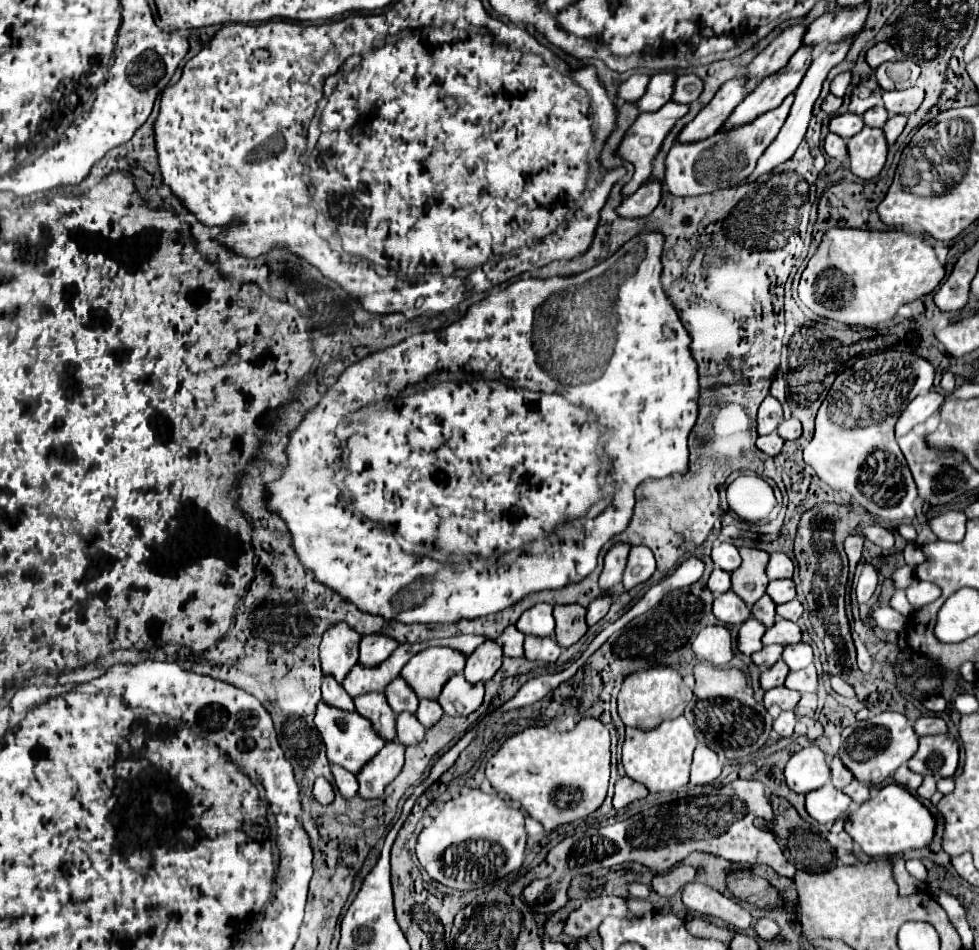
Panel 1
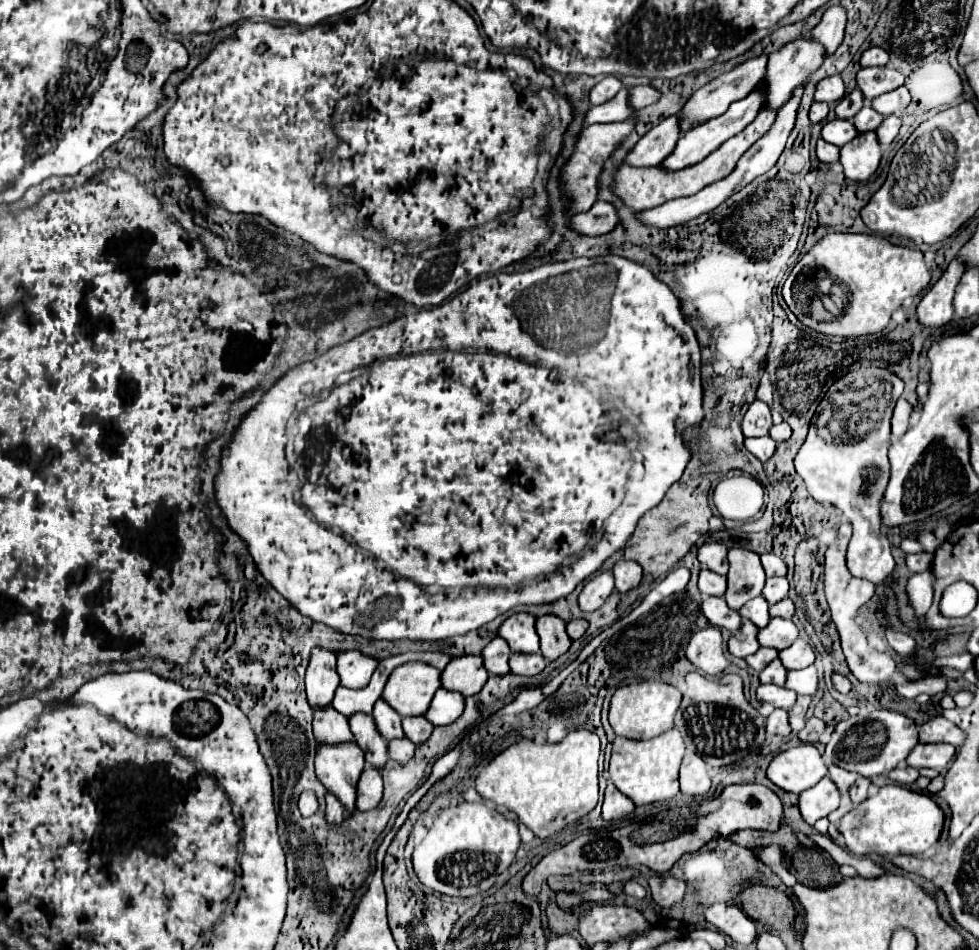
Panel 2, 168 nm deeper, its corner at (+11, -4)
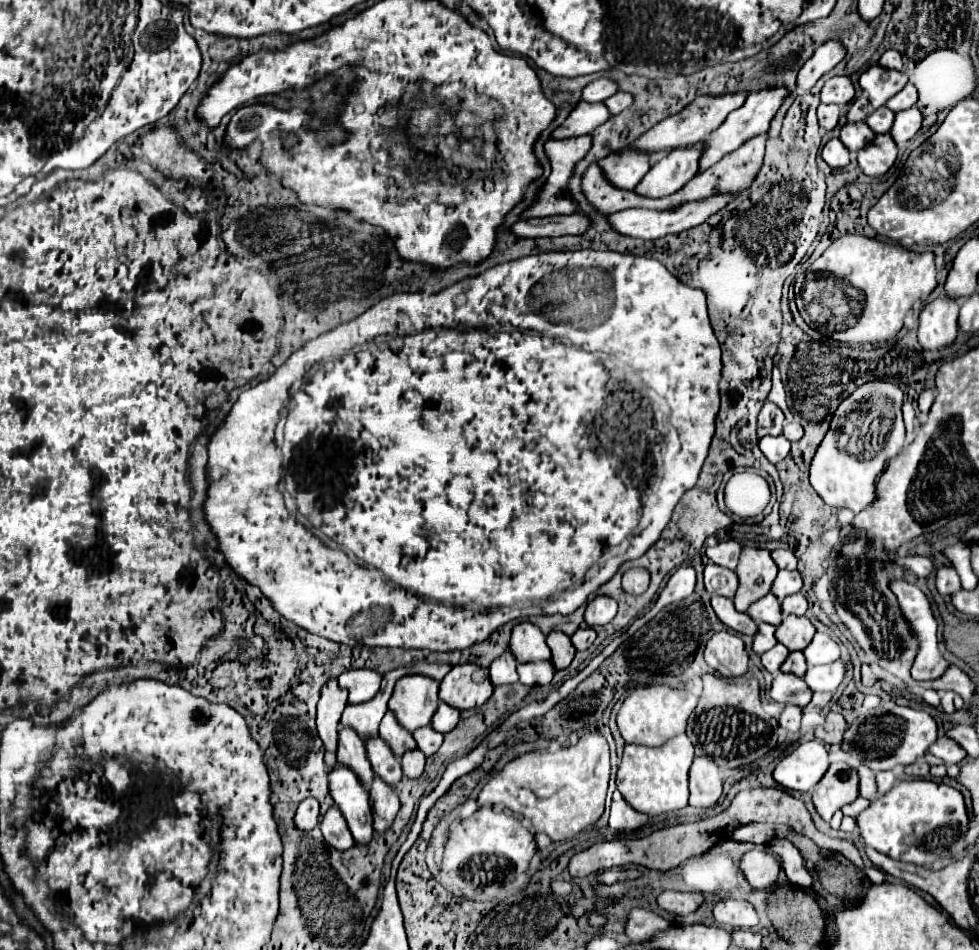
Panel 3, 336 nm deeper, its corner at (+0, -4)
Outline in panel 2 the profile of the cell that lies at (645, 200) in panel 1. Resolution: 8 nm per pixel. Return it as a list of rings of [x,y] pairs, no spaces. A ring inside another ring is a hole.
[[[597,201],[597,203],[593,203],[593,207],[589,211],[575,213],[569,219],[571,231],[581,233],[581,235],[591,235],[591,237],[609,233],[615,225],[617,225],[615,207],[605,201]]]

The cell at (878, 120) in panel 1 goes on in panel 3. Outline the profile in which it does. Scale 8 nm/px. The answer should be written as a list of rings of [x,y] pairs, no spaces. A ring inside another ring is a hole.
[[[880,107],[880,109],[876,109],[874,113],[868,115],[866,123],[870,125],[870,129],[874,133],[888,133],[892,123],[894,123],[894,113],[888,107]]]

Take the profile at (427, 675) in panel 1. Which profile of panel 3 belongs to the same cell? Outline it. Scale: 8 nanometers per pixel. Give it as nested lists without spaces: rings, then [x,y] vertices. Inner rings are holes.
[[[406,675],[398,679],[388,709],[394,711],[408,731],[416,731],[418,727],[428,725],[436,713],[440,703],[438,691],[440,681],[426,675]]]

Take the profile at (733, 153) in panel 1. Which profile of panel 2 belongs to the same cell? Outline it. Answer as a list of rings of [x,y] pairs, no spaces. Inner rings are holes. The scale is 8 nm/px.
[[[761,111],[759,113],[759,119],[755,119],[755,123],[749,123],[739,135],[727,139],[719,149],[715,149],[709,157],[705,157],[703,161],[695,163],[693,167],[687,167],[683,171],[663,171],[661,167],[643,167],[643,169],[637,169],[637,167],[629,167],[629,165],[623,165],[623,167],[617,167],[617,173],[615,173],[615,179],[613,179],[613,193],[623,201],[623,205],[635,209],[635,211],[643,211],[643,209],[651,209],[651,207],[657,207],[659,203],[665,203],[669,199],[677,199],[677,197],[689,197],[689,195],[695,195],[697,191],[701,191],[703,187],[727,177],[739,157],[759,139],[763,137],[769,127],[773,125],[775,121],[775,113],[773,111]]]

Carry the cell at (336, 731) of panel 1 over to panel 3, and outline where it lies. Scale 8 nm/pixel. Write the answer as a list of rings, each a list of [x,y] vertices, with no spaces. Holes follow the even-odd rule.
[[[336,763],[334,767],[328,769],[328,783],[330,783],[330,795],[336,807],[346,817],[348,827],[354,835],[354,841],[368,843],[374,835],[374,827],[372,827],[368,791],[362,785],[360,777],[354,775],[350,767]]]

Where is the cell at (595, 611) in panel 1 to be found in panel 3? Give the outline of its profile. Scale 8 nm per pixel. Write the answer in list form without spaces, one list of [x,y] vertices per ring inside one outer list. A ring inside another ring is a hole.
[[[586,627],[586,629],[578,629],[574,635],[572,635],[572,643],[578,651],[584,651],[588,649],[596,639],[596,631],[592,627]]]

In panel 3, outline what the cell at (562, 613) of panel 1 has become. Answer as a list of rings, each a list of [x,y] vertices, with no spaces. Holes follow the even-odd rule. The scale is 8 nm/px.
[[[550,631],[548,637],[546,637],[546,643],[548,643],[550,651],[552,651],[554,667],[556,669],[566,669],[572,663],[574,655],[576,655],[576,647],[572,645],[570,637],[566,633],[562,633],[562,631]]]

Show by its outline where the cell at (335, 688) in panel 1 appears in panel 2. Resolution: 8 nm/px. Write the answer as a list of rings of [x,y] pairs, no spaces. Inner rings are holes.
[[[333,707],[313,709],[313,735],[317,745],[339,745],[353,741],[347,717],[339,715]]]

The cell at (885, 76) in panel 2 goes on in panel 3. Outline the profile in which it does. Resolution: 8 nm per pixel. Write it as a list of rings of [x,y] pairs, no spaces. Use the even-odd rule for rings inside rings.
[[[872,65],[860,75],[860,87],[868,93],[870,105],[874,109],[886,105],[886,101],[894,97],[906,83],[908,83],[906,73],[884,69],[880,65]]]

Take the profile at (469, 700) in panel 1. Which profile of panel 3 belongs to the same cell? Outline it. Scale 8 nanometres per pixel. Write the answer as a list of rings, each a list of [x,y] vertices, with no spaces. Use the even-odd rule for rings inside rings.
[[[442,701],[438,711],[432,717],[432,727],[436,731],[440,731],[440,733],[448,733],[448,731],[452,731],[458,725],[458,721],[460,721],[460,711],[456,707],[450,707],[448,703]]]

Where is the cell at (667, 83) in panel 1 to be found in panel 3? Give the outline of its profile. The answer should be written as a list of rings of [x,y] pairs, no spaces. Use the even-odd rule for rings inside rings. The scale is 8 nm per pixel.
[[[578,103],[570,117],[552,133],[552,139],[566,139],[566,137],[578,137],[588,135],[602,123],[610,119],[610,111],[604,103]]]

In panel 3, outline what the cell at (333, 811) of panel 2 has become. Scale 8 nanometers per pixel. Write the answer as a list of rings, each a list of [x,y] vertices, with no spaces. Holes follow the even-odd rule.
[[[338,807],[328,809],[328,813],[320,821],[320,829],[326,843],[336,847],[338,851],[346,851],[354,845],[354,839],[350,839],[350,829],[346,827],[346,819],[342,819],[342,811],[338,811]]]

